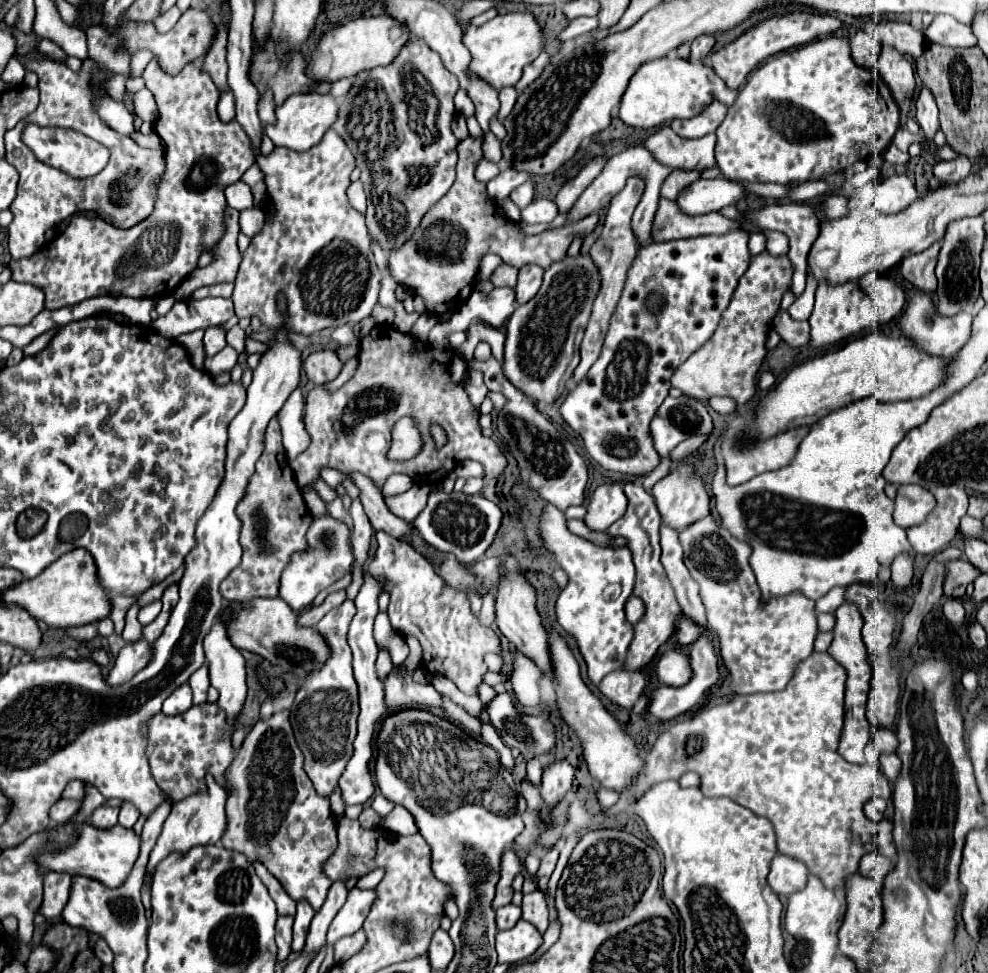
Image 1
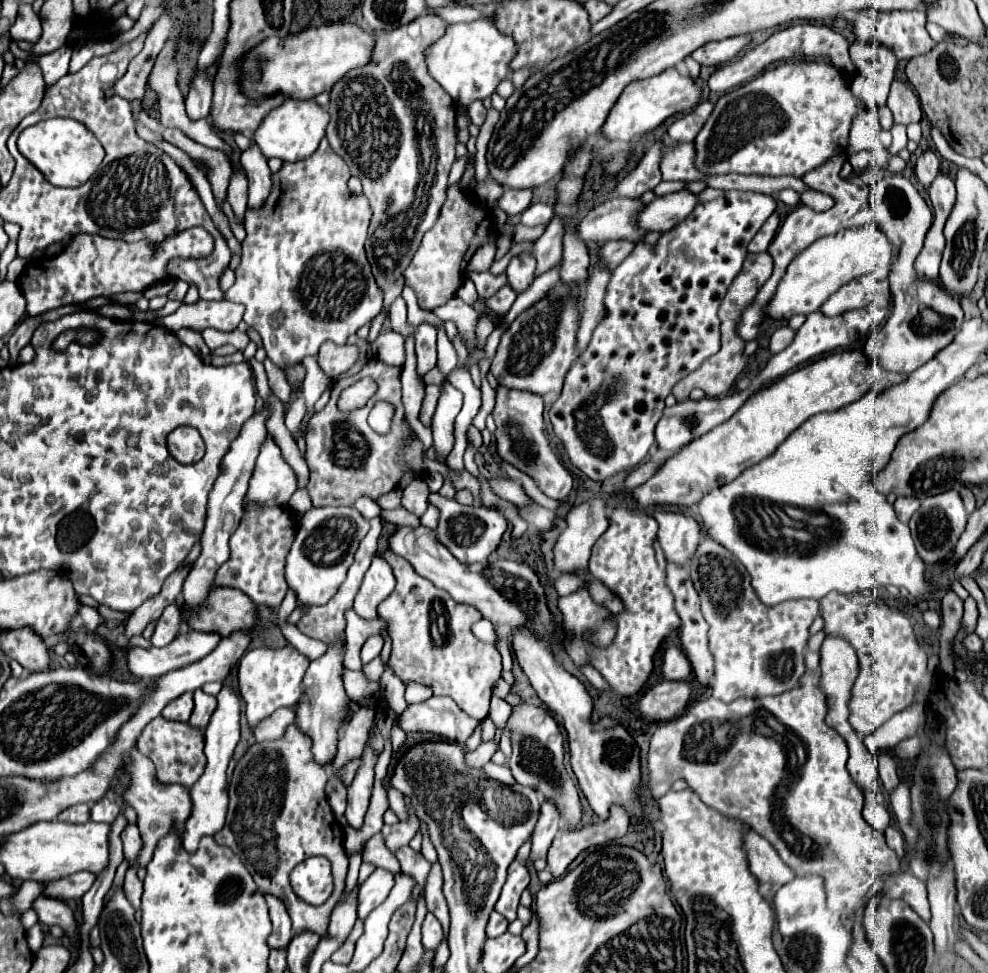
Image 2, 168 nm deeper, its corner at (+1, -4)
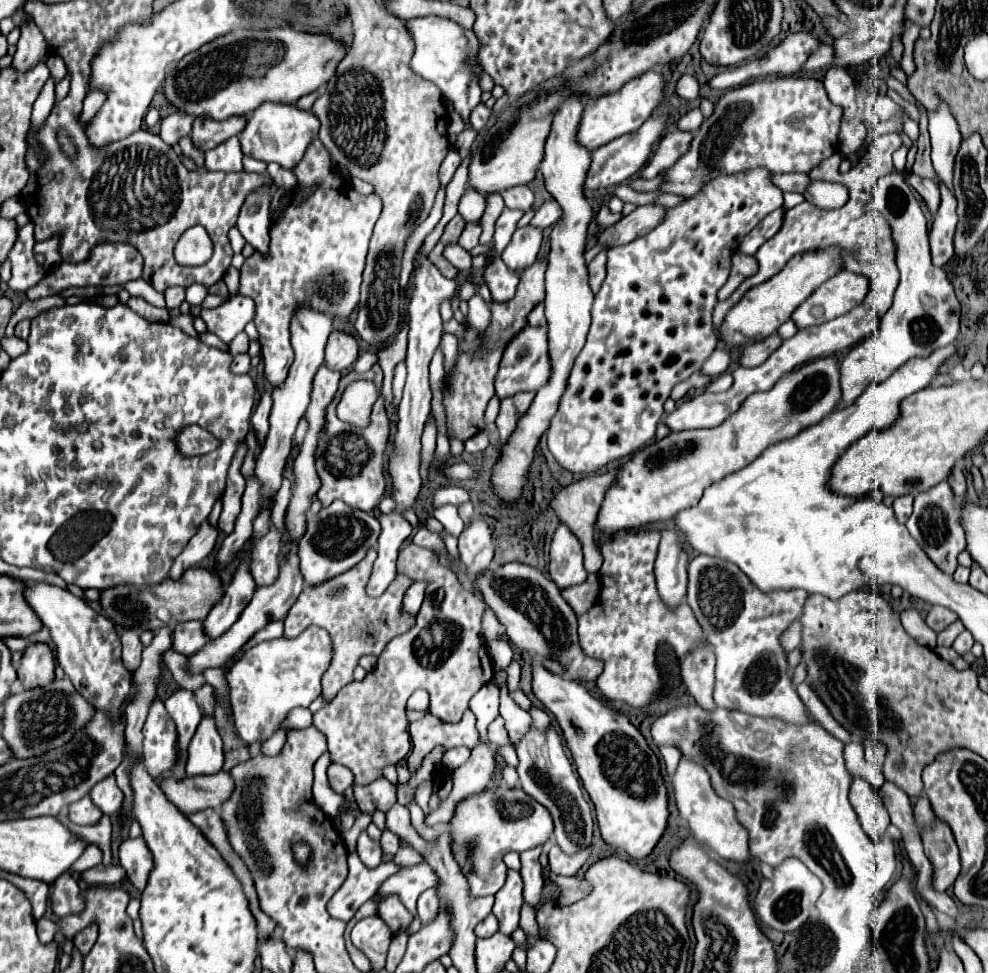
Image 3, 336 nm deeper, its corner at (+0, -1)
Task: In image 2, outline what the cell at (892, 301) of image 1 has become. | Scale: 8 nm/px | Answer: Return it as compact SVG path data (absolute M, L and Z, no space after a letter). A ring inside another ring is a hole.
M862 275L842 285L834 295L830 295L830 299L820 307L820 313L836 317L852 309L862 309L874 301L878 301L880 307L888 307L888 297L888 281L878 283L878 279L874 279L872 275Z

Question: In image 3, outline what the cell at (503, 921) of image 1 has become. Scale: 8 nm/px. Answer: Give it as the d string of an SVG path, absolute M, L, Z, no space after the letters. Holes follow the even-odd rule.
M489 914L489 916L475 928L475 934L477 934L477 938L487 938L487 936L493 936L497 930L499 930L499 922L495 920L493 914Z

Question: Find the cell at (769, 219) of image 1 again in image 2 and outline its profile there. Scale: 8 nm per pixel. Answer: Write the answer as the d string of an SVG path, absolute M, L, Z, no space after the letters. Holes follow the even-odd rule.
M810 189L810 191L804 191L804 193L802 193L802 203L804 203L804 205L810 205L810 207L816 209L816 211L828 211L828 209L834 207L836 201L834 201L834 197L828 195L828 193Z

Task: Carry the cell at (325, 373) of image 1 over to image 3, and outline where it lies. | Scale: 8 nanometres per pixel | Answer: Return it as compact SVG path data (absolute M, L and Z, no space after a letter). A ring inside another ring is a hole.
M333 330L331 338L327 340L327 346L325 346L325 366L341 372L349 364L355 362L357 352L359 352L357 340L351 334Z

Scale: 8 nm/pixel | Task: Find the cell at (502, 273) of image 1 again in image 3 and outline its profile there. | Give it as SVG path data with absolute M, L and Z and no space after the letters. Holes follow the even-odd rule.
M451 244L451 246L447 246L447 250L445 250L445 258L447 258L451 264L455 264L459 270L465 270L465 272L471 270L473 256L471 256L465 248L461 248L459 244Z

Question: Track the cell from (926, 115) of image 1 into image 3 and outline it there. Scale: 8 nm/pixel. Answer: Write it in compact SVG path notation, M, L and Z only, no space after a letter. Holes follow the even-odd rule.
M909 174L907 182L923 196L923 200L927 202L931 212L935 212L939 208L939 186L937 186L937 182L931 182L929 178L919 178L917 174Z

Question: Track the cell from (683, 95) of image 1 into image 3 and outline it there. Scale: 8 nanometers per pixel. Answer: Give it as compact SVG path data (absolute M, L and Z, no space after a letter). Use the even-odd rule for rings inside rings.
M647 72L641 78L627 82L619 92L611 96L589 98L583 112L583 120L579 124L579 142L589 150L597 150L599 146L623 134L631 134L631 130L639 130L639 126L653 114L653 110L665 98L665 86L667 80L661 72Z

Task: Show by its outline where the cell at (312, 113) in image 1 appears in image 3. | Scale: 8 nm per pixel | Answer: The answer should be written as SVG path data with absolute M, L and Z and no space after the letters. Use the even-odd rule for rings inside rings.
M267 102L249 114L247 126L241 132L241 150L263 162L277 162L283 168L295 166L307 152L307 146L319 134L319 118L311 110L301 110L295 104L283 102Z

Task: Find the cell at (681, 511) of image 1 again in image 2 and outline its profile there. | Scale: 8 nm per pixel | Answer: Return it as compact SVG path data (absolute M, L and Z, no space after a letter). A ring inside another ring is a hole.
M654 511L654 519L660 525L658 541L666 561L684 567L700 543L700 525L690 515L668 511Z

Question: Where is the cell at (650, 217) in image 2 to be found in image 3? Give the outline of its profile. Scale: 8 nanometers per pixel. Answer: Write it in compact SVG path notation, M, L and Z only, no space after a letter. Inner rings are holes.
M659 204L637 206L631 214L623 216L619 224L605 228L599 234L599 242L605 242L607 246L629 244L631 240L651 232L663 220L663 210L665 210L665 206L659 206Z

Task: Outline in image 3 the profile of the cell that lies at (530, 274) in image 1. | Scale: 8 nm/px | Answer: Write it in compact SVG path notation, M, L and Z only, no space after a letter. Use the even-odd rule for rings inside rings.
M525 226L515 230L509 246L503 250L501 258L511 270L525 270L537 260L537 252L541 246L543 230L537 230L533 226Z

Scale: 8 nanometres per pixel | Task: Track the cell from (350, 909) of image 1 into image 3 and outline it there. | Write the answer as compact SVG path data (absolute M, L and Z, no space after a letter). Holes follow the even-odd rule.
M423 862L419 866L413 866L409 870L401 870L401 872L389 876L379 886L377 894L383 894L383 896L397 894L397 896L401 896L401 902L415 918L408 928L408 934L412 935L421 926L421 922L417 920L417 914L415 914L415 902L417 902L421 892L425 892L427 888L433 888L435 884L437 884L437 878L435 878L431 866L427 866L427 862Z

